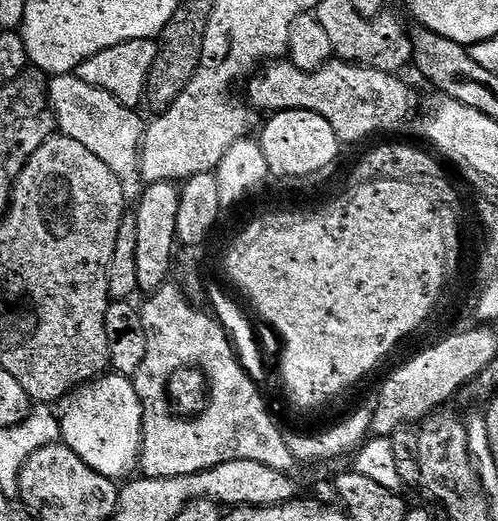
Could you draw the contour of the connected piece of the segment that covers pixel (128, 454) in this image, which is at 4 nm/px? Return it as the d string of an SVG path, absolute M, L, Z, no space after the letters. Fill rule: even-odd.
M113 371L99 375L85 385L71 389L56 412L62 428L61 440L76 451L92 471L111 479L126 479L133 474L130 472L139 468L143 420L131 378Z

